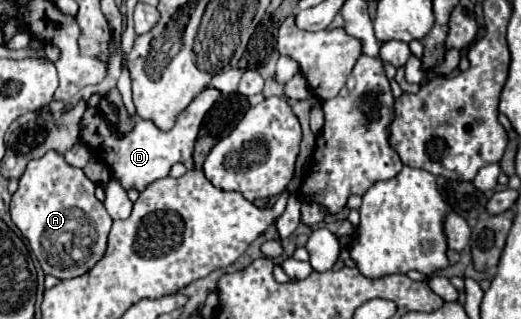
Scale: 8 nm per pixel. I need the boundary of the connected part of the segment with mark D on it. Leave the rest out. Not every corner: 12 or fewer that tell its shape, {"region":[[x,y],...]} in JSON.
{"region":[[205,89],[161,131],[139,119],[125,135],[97,107],[81,141],[125,191],[143,191],[193,155],[219,91]]}

